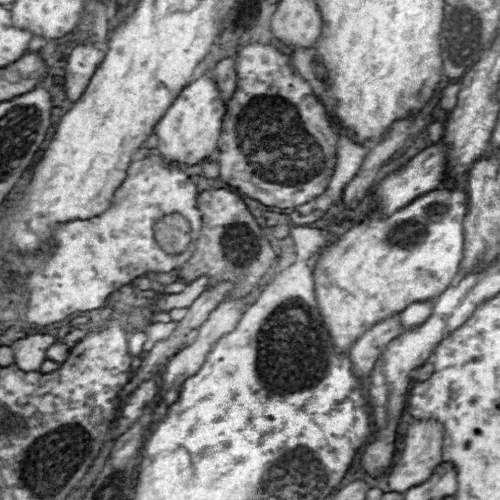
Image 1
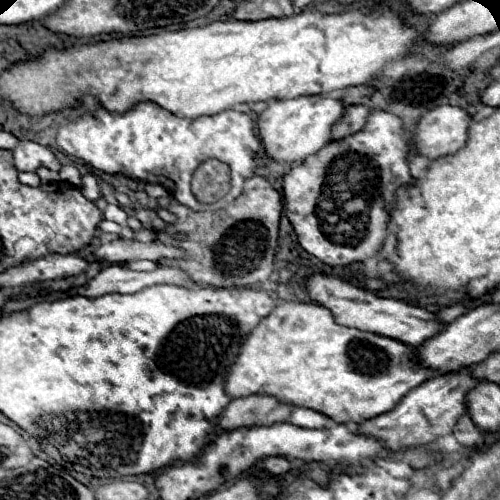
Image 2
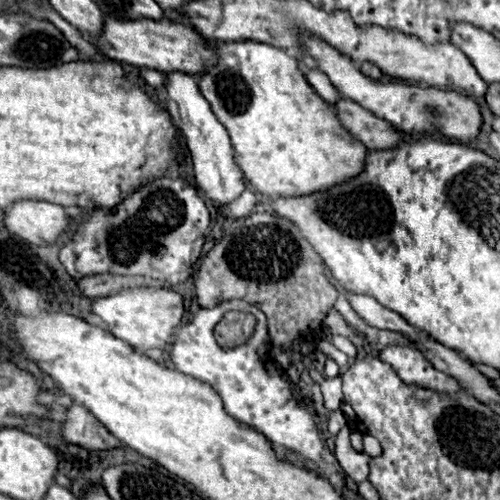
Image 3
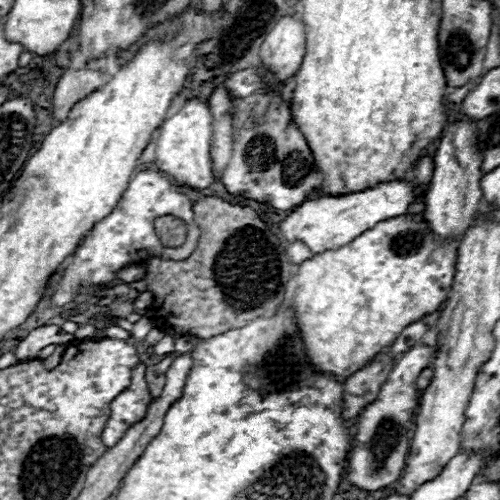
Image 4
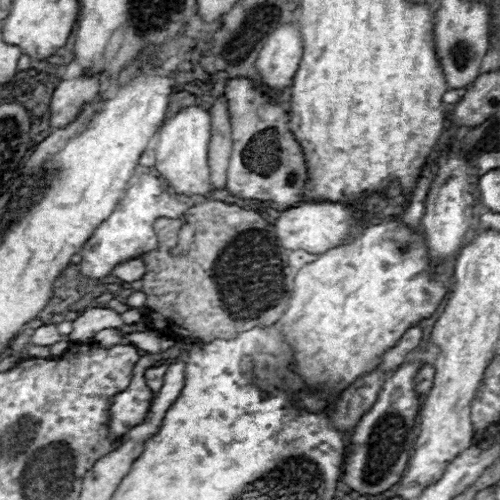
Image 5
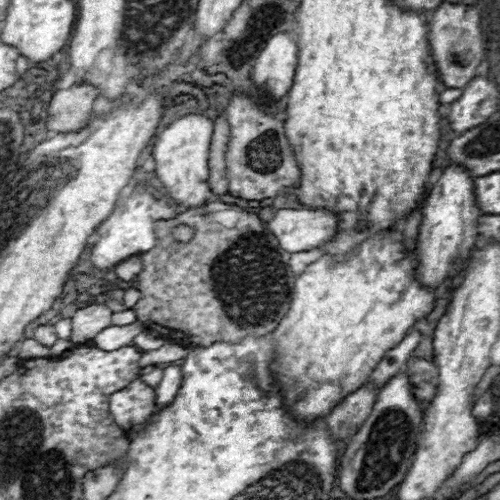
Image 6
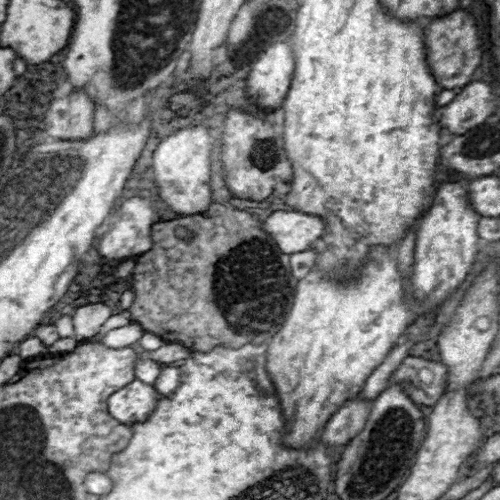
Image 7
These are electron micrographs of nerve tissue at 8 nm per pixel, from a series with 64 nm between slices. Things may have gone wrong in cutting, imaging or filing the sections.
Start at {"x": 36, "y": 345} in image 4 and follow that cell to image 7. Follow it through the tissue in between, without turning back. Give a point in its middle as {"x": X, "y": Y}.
{"x": 48, "y": 334}

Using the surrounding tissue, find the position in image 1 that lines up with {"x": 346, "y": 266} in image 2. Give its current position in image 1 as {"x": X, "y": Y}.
{"x": 327, "y": 190}

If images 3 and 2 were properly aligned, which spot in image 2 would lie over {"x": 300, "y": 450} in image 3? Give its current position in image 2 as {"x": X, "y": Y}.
{"x": 83, "y": 129}

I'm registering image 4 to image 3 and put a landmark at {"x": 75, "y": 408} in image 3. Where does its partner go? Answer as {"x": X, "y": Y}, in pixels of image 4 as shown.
{"x": 99, "y": 69}

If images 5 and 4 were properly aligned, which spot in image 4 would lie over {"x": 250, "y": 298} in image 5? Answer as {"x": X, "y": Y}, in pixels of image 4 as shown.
{"x": 250, "y": 298}

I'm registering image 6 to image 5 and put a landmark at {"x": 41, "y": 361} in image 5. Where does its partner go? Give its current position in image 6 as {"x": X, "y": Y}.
{"x": 41, "y": 361}

